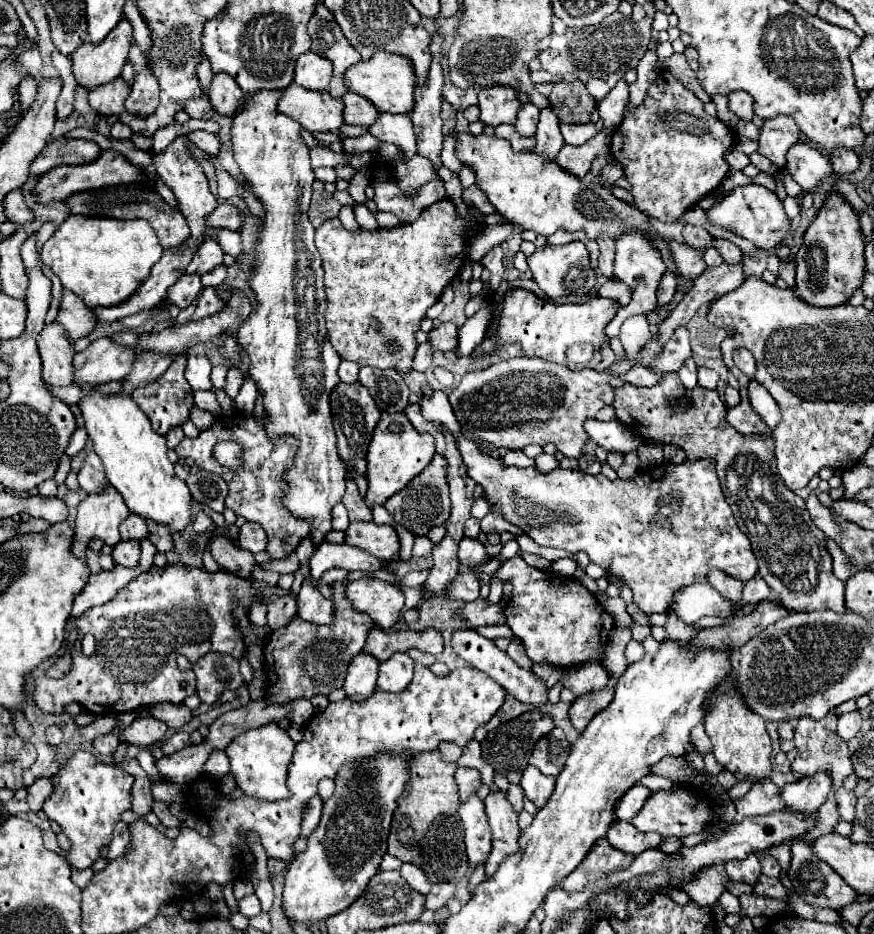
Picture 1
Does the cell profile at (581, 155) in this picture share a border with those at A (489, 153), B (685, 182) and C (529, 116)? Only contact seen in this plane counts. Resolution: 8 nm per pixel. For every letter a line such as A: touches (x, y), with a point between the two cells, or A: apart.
A: touches (569, 172)
B: touches (610, 144)
C: apart

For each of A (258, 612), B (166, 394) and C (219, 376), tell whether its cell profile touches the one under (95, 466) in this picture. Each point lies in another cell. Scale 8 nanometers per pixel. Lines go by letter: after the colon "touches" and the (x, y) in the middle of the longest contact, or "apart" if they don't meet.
A: apart
B: apart
C: apart

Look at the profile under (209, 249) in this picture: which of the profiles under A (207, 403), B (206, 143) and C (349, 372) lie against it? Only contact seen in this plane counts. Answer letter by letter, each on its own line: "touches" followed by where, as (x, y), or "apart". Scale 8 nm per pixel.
A: apart
B: apart
C: apart

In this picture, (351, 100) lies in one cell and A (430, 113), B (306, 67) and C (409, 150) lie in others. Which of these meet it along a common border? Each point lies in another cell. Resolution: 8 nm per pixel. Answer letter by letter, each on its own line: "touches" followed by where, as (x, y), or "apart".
A: apart
B: apart
C: touches (374, 121)

